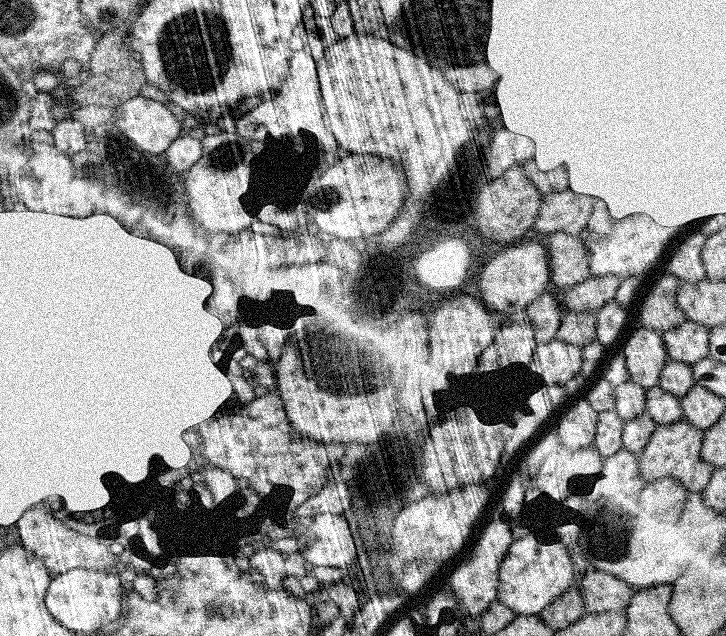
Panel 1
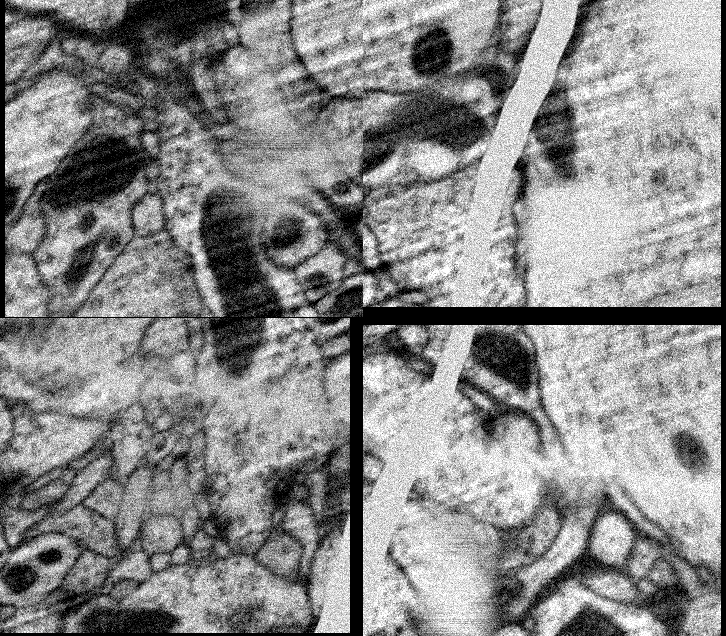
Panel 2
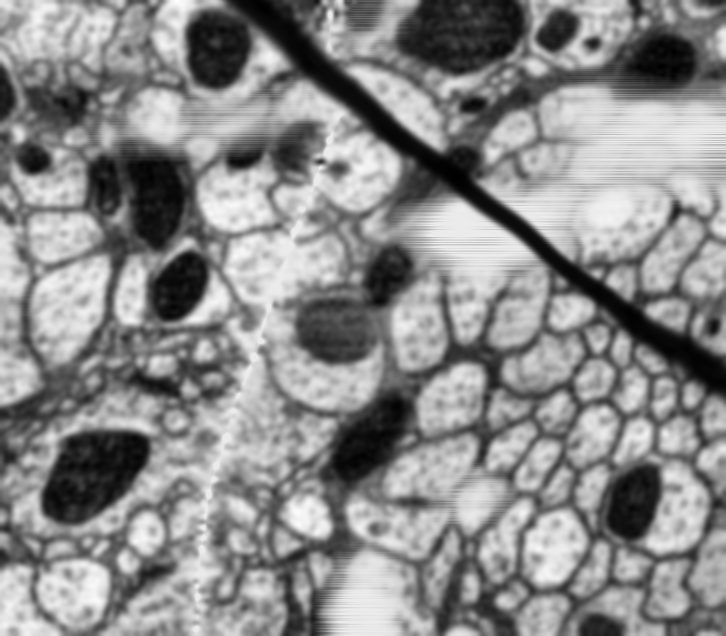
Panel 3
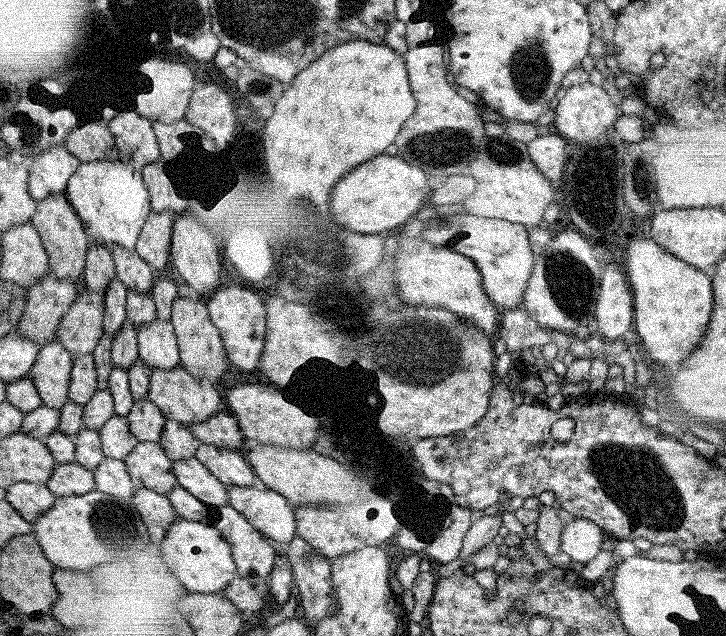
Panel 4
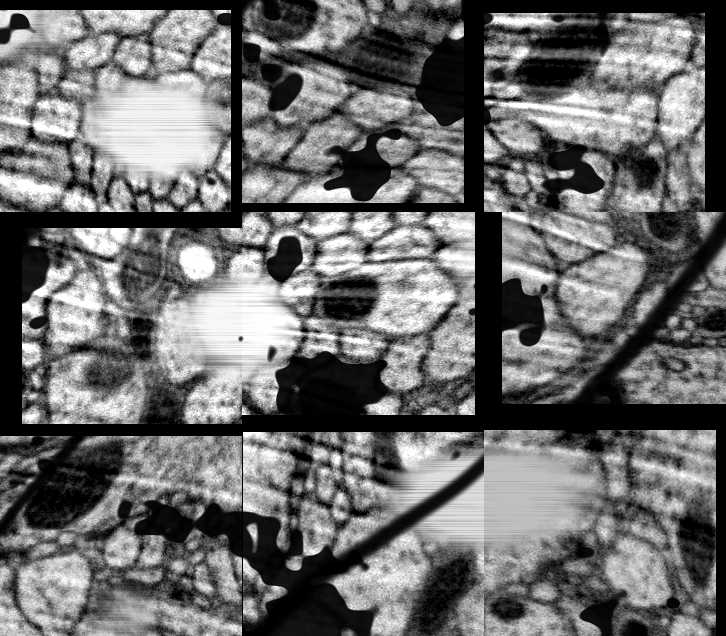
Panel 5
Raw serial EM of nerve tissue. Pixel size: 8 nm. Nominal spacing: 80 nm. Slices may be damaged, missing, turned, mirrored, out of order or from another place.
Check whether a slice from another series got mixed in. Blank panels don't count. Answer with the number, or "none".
2

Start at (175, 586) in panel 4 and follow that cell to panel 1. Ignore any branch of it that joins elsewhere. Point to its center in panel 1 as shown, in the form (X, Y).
(571, 607)

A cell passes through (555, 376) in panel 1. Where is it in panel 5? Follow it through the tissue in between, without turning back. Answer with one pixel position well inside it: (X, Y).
(57, 118)

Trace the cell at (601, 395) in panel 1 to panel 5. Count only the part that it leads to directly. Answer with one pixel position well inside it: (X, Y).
(120, 198)

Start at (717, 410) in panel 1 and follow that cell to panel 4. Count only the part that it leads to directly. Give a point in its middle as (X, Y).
(3, 421)

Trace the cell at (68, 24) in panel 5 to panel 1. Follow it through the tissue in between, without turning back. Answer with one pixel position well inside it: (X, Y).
(570, 258)

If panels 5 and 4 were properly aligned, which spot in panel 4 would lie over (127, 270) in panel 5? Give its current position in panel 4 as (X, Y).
(346, 249)

